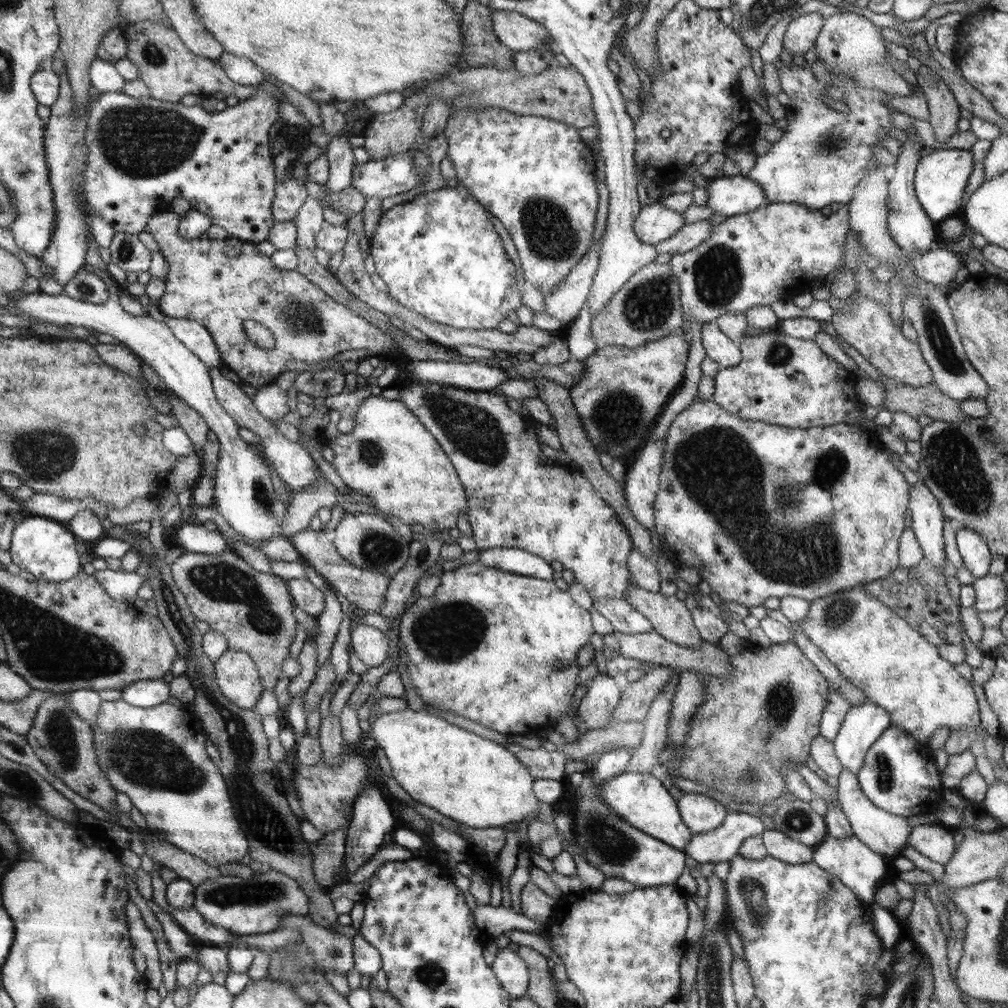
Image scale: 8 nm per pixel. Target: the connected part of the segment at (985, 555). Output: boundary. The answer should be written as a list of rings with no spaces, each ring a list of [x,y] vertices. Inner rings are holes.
[[[963,527],[956,532],[956,540],[963,567],[978,578],[988,575],[993,555],[982,536]]]

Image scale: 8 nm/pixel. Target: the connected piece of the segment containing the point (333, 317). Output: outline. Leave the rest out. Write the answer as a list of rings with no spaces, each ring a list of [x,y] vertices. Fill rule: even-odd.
[[[174,212],[154,214],[146,228],[154,236],[159,252],[168,262],[165,291],[158,301],[159,310],[166,316],[195,320],[206,327],[220,351],[223,366],[238,374],[244,384],[260,388],[274,383],[278,376],[286,371],[290,361],[319,363],[356,348],[367,350],[370,356],[381,359],[385,358],[385,354],[402,352],[390,333],[333,299],[316,283],[310,282],[305,275],[296,270],[278,268],[272,258],[256,249],[256,244],[230,236],[222,240],[210,237],[202,239],[181,237],[178,232],[179,218]],[[244,320],[255,320],[269,328],[275,338],[275,347],[266,350],[249,340],[242,326]]]

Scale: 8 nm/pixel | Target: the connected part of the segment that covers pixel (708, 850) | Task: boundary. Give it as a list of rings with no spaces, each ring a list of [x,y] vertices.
[[[729,810],[725,821],[716,830],[694,834],[684,852],[699,864],[718,863],[730,860],[739,851],[745,838],[761,835],[766,830],[762,818],[746,812]]]

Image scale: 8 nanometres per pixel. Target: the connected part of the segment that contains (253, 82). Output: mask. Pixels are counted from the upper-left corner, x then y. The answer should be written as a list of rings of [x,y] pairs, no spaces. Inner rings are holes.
[[[224,51],[218,58],[219,64],[232,82],[243,86],[258,86],[264,80],[262,70],[249,58]]]

